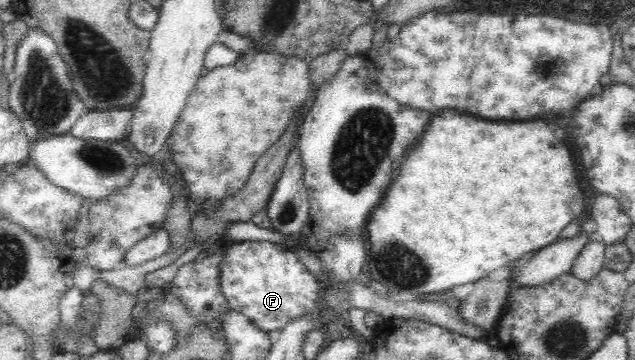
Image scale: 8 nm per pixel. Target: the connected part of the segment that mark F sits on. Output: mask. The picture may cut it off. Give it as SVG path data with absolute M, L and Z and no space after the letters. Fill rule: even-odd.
M242 241L227 247L219 265L220 289L232 310L241 312L249 321L264 332L281 331L289 322L309 315L319 306L322 279L312 275L306 266L296 258L293 248L284 243L270 241Z

